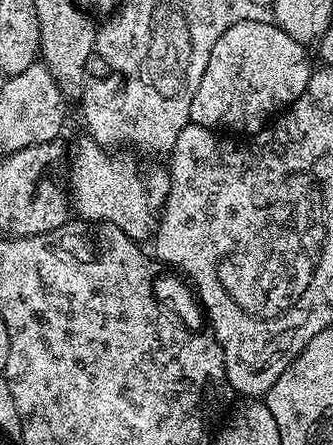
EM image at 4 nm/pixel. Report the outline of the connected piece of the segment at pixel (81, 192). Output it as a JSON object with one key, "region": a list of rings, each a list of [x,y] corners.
{"region":[[[82,137],[71,147],[71,158],[67,163],[67,194],[72,210],[76,214],[78,211],[82,220],[92,221],[94,224],[119,225],[119,229],[123,229],[127,237],[145,241],[148,235],[150,238],[156,232],[159,212],[165,206],[165,198],[169,192],[169,177],[164,166],[144,175],[140,165],[132,157],[134,158],[129,153],[114,153],[98,145],[94,139]]]}

